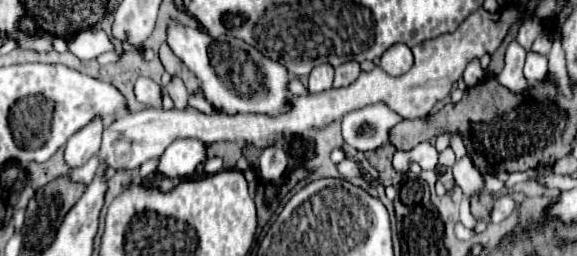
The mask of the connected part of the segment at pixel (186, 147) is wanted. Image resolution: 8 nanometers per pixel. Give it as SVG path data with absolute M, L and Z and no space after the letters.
M178 140L174 142L174 146L166 150L166 154L162 154L158 172L168 178L184 178L184 176L192 176L200 164L208 174L216 174L222 170L222 160L210 158L204 142Z

